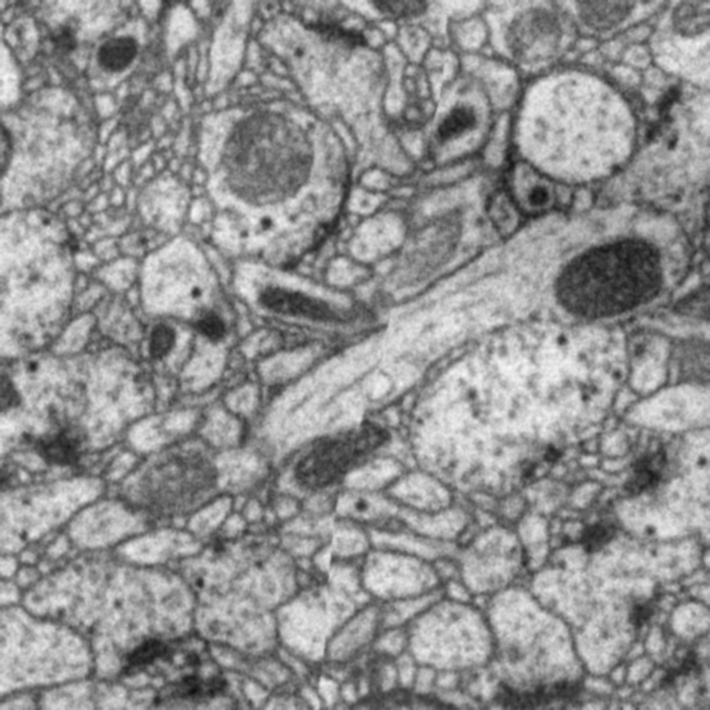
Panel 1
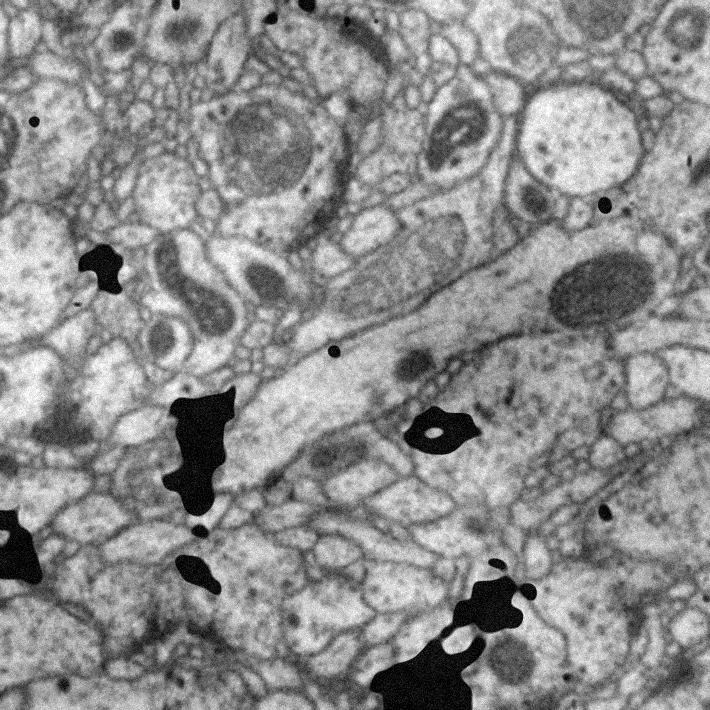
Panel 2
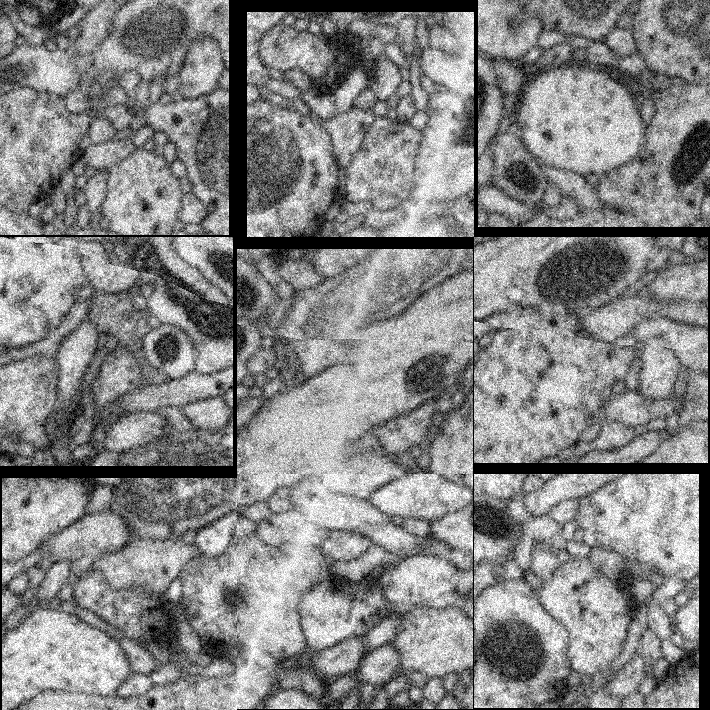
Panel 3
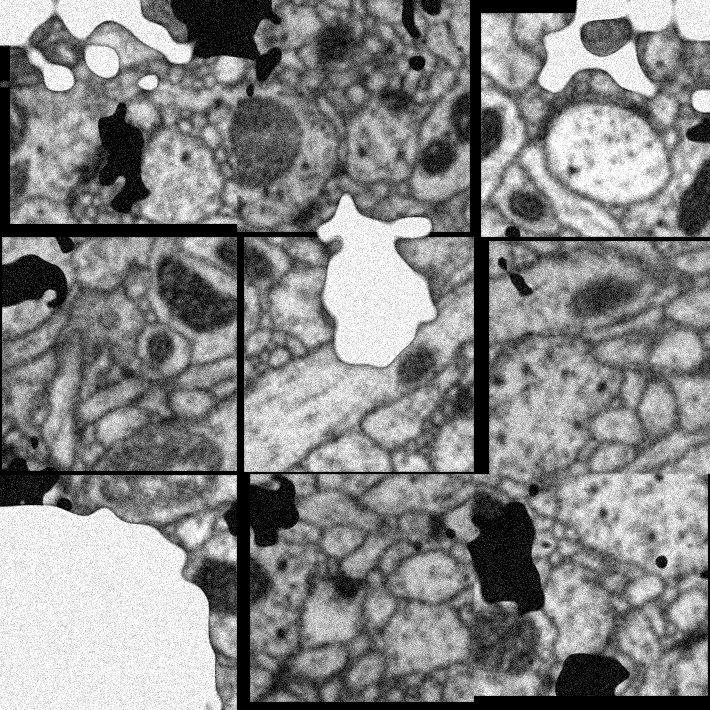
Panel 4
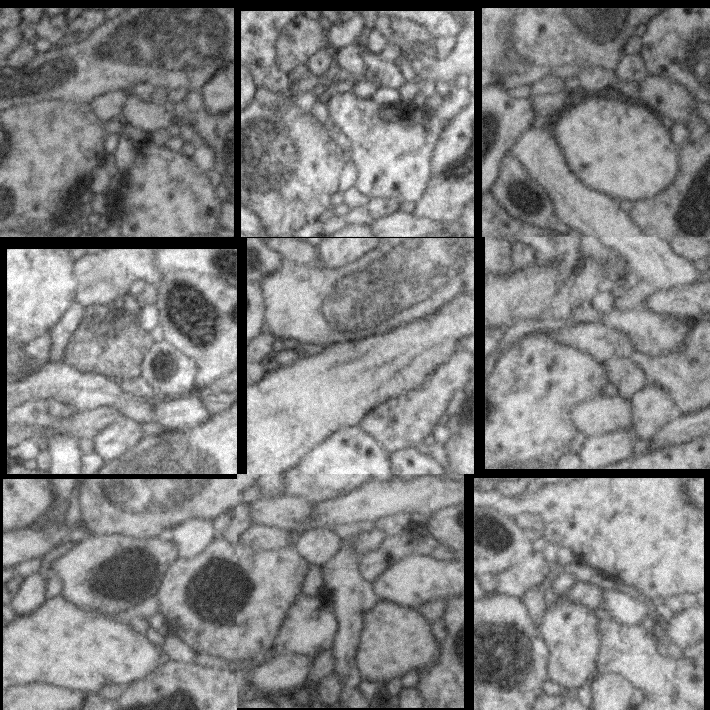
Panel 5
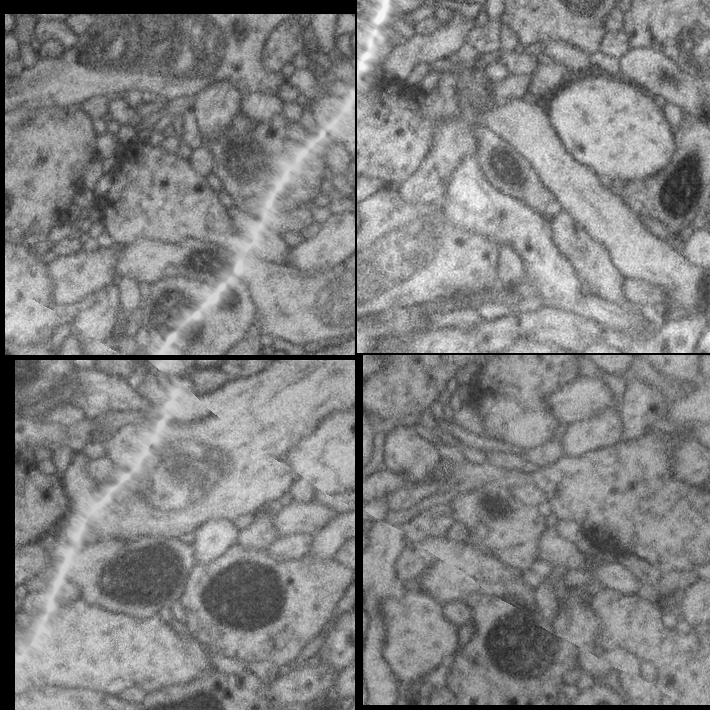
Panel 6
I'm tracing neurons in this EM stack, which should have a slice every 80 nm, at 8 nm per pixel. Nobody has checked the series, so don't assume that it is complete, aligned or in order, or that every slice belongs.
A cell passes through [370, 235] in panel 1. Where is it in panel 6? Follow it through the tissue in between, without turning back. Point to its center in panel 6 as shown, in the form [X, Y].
[342, 236]

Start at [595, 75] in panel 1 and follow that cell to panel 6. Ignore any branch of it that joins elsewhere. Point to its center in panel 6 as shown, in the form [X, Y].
[604, 122]

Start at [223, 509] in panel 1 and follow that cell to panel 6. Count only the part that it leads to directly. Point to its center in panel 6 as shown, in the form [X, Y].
[214, 539]

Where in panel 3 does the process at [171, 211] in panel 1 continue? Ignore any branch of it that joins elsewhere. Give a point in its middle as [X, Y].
[143, 200]

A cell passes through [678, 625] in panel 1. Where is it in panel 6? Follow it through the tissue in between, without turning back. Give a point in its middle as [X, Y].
[703, 601]

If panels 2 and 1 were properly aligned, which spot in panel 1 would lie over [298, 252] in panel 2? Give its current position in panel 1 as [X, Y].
[296, 262]

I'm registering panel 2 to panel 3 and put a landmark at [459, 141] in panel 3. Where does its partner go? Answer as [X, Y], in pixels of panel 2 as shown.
[464, 141]

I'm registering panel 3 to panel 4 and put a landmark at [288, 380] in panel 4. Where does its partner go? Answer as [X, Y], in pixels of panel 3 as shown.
[291, 404]

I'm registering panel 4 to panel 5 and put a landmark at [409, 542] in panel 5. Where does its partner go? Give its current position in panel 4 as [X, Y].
[431, 536]

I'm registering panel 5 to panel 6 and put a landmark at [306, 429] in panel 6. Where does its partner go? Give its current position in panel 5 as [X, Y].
[309, 438]

